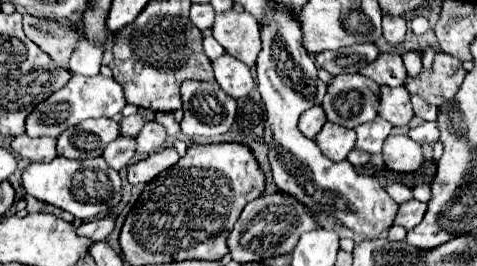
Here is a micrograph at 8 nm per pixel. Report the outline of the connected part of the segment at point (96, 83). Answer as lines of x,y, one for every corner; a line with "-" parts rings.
73,74
71,80
61,90
53,92
47,100
39,102
33,108
33,112
25,120
25,134
29,138
39,138
39,136
57,138
61,132
65,132
71,126
77,126
87,118
103,118
103,116
113,118
115,114
121,112
123,106
125,106
123,90
113,78
105,78
103,74
97,74
93,78

